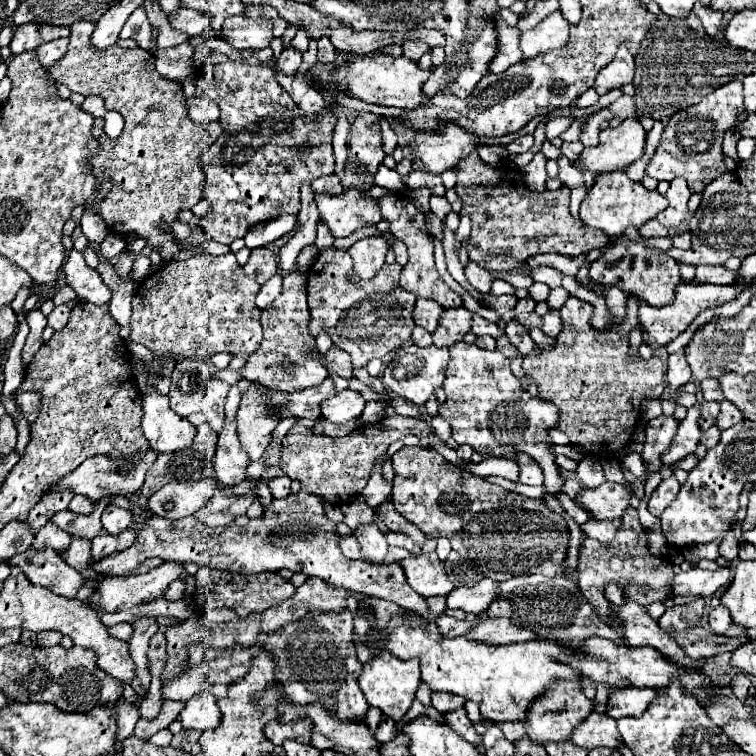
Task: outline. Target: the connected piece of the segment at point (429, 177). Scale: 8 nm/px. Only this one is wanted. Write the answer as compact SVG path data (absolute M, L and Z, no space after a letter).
M420 169L412 171L406 177L405 183L410 189L417 189L424 186L433 188L437 185L441 185L441 177L440 175L427 173L427 171Z

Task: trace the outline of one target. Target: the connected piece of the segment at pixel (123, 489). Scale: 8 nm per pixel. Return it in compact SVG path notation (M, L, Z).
M151 447L143 449L141 453L131 453L129 457L119 457L117 461L113 461L113 457L89 457L89 459L85 459L85 463L81 467L77 467L73 473L65 475L57 483L57 489L73 489L73 493L81 493L93 501L99 501L101 497L111 495L111 493L129 497L133 493L139 493L139 489L143 485L143 477L155 459L157 459L157 453Z

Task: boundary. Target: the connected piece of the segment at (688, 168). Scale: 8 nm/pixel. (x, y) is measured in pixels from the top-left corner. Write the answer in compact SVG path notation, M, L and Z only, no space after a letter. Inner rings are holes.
M731 81L729 85L723 85L709 93L701 103L677 111L669 119L665 135L661 137L661 143L655 149L645 173L659 181L673 181L675 177L683 177L687 179L693 191L703 191L703 187L709 181L717 179L725 171L721 139L723 133L735 125L735 119L741 111L743 111L741 81Z

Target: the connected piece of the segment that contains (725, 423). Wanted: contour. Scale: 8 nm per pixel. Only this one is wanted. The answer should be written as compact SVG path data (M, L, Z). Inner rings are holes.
M721 401L721 413L719 413L719 417L717 417L717 427L719 429L729 429L729 427L733 427L733 425L737 425L737 423L741 423L741 411L731 403L731 401Z

